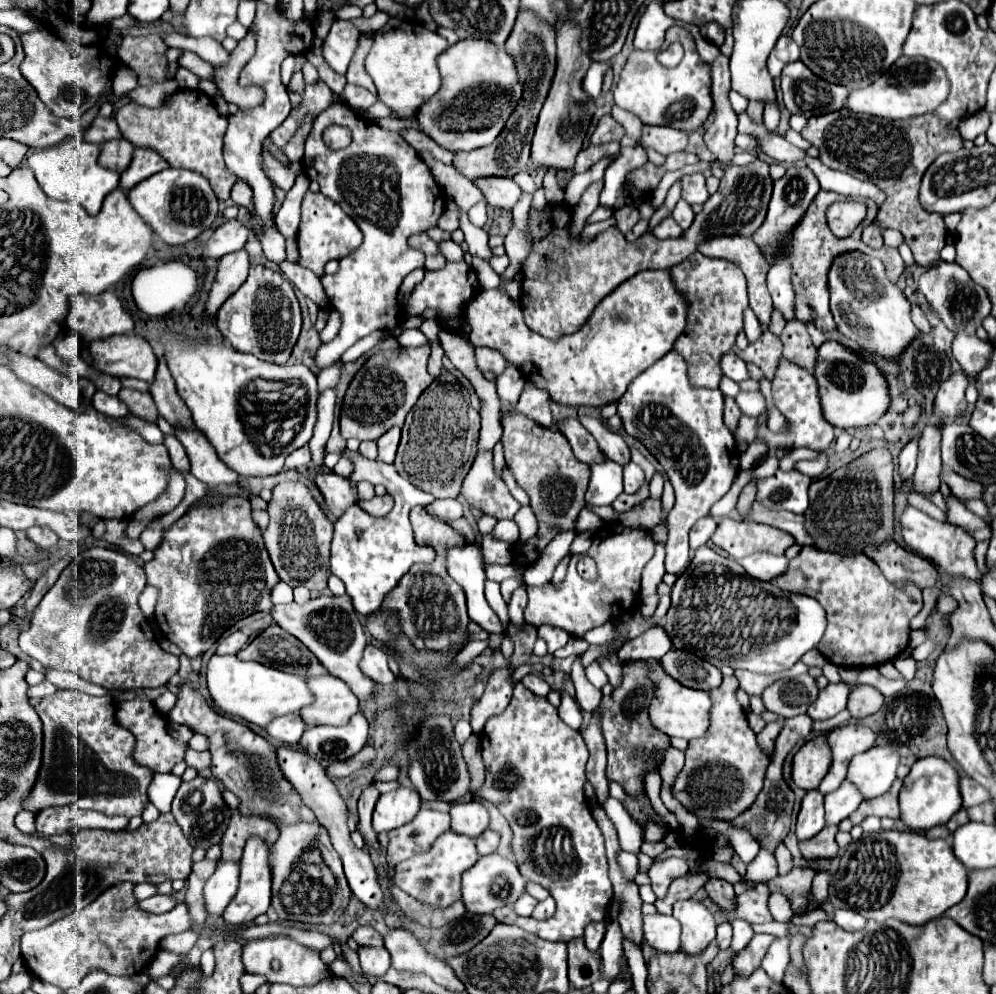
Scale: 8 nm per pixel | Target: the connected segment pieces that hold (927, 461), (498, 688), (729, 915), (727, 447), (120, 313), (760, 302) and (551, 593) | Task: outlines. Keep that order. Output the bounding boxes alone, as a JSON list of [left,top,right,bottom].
[[914,423,942,497],[470,667,516,733],[702,883,772,923],[618,351,738,575],[66,291,134,343],[698,237,772,325],[524,523,654,639]]

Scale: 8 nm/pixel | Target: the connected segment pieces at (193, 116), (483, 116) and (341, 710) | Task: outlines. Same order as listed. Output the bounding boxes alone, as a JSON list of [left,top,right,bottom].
[[114,89,238,201],[414,39,522,153],[300,675,358,727]]

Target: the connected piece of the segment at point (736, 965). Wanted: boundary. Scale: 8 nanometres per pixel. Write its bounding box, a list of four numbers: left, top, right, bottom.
[732,933,774,977]

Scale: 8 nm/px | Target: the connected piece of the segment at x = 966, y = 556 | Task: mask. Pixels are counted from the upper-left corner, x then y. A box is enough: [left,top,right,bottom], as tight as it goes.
[900,505,980,581]

